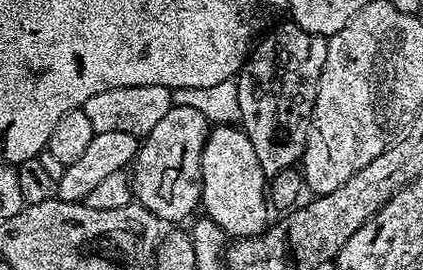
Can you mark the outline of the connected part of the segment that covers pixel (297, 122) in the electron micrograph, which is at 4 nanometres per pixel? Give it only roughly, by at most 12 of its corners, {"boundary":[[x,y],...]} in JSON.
{"boundary":[[293,21],[235,79],[268,177],[302,160],[327,52]]}

